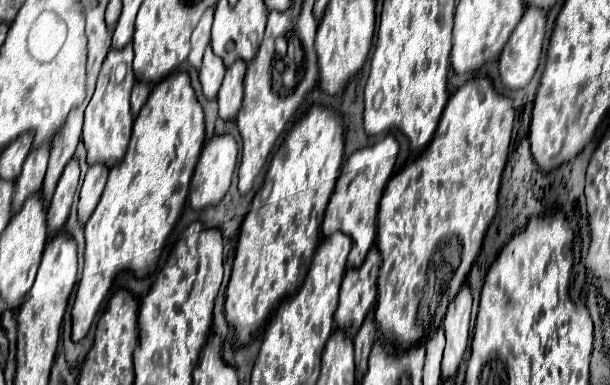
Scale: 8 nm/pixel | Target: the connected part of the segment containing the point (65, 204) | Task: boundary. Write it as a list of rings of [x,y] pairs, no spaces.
[[[73,158],[65,166],[65,170],[59,178],[59,184],[55,188],[55,194],[53,194],[49,212],[47,212],[47,226],[49,226],[51,236],[61,232],[61,228],[67,222],[69,208],[71,208],[71,202],[73,202],[73,196],[77,190],[77,182],[79,182],[79,162],[77,162],[77,158]]]

